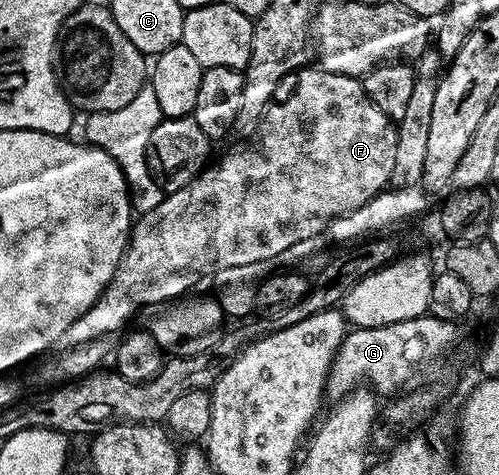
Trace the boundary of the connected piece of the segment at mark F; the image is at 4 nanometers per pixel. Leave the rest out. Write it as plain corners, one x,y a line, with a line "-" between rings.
307,67
301,70
297,74
296,80
298,80
298,86
287,95
286,101
275,100
270,108
263,113
262,120
253,130
252,136
254,138
247,145
238,145
235,149
228,150
215,165
214,162
207,164
206,168
192,179
192,183
188,183
180,191
165,194
158,207
141,214
133,222
130,231
130,244
127,245
124,255
112,275
110,286
103,291
100,299
96,299
96,303
92,303
92,307
88,307
88,311
84,311
84,315
80,315
80,319
76,319
76,323
72,323
72,327
68,327
68,331
64,331
64,335
60,335
56,348
41,362
41,364
43,363
42,377
48,381
46,383
65,383
71,379
83,377
86,373
95,372
101,366
98,364
106,356
107,360
117,350
118,342
127,332
128,326
126,324
133,317
135,319
136,314
143,306
181,298
193,290
190,288
197,281
204,280
206,276
207,280
211,275
224,271
224,267
248,267
252,263
274,261
284,251
288,251
288,247
296,247
296,243
304,243
304,239
312,239
325,234
332,219
336,219
348,211
356,211
356,207
364,207
364,203
368,203
368,199
383,192
391,184
392,166
396,163
398,126
391,121
388,115
384,115
384,111
380,111
380,107
376,107
376,103
372,103
372,99
368,99
361,80
343,73
333,73
321,67

